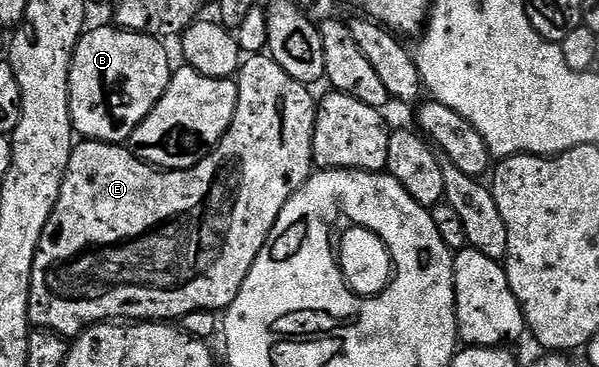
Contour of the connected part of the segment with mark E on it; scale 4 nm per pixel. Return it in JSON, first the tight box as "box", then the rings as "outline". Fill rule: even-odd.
{"box":[30,54,318,337],"outline":[[[251,54],[238,68],[236,76],[238,85],[238,104],[236,105],[236,113],[232,117],[232,125],[228,129],[228,133],[224,133],[224,137],[216,145],[216,149],[208,157],[204,157],[195,167],[189,167],[186,171],[168,171],[152,167],[143,159],[138,158],[129,146],[119,145],[117,143],[95,143],[93,141],[82,141],[75,146],[70,160],[68,161],[68,169],[66,176],[62,182],[60,189],[60,197],[56,201],[56,205],[52,209],[52,217],[48,221],[48,225],[44,229],[44,233],[40,237],[40,245],[36,249],[36,257],[34,258],[34,268],[32,269],[32,277],[30,278],[30,326],[34,329],[43,331],[55,331],[57,335],[63,337],[77,337],[86,330],[87,327],[93,327],[95,323],[109,323],[111,321],[182,321],[185,315],[194,315],[197,311],[218,311],[225,312],[226,308],[232,305],[232,301],[236,301],[236,297],[240,293],[240,289],[244,285],[244,281],[248,277],[248,273],[252,269],[252,265],[256,261],[256,257],[260,253],[260,249],[264,249],[264,245],[268,241],[268,237],[272,233],[272,229],[276,225],[276,217],[280,217],[280,209],[284,209],[284,205],[291,197],[305,185],[307,179],[312,174],[314,167],[314,122],[318,116],[316,110],[316,99],[310,96],[311,88],[305,83],[296,81],[288,73],[284,73],[281,65],[271,59],[269,54]]]}

